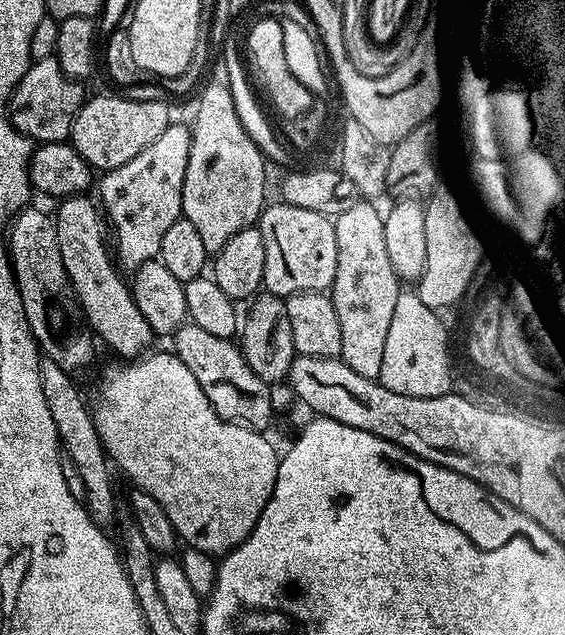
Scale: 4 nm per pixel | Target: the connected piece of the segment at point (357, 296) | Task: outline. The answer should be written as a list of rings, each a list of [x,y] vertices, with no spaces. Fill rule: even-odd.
[[[362,203],[366,204],[350,204],[338,217],[333,217],[336,274],[328,295],[334,303],[336,322],[340,322],[340,359],[356,374],[374,378],[382,368],[384,338],[400,295],[400,282],[384,254],[383,217],[370,205],[373,203]]]

